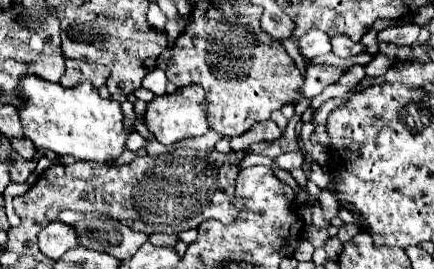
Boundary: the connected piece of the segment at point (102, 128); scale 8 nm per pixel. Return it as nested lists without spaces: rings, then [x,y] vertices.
[[[25,76],[19,84],[19,92],[27,98],[25,108],[19,110],[19,118],[23,122],[25,136],[29,136],[37,148],[103,166],[111,166],[111,162],[123,154],[131,128],[123,122],[125,116],[119,102],[111,98],[103,100],[91,82],[63,88],[61,84],[47,82],[39,76]]]

